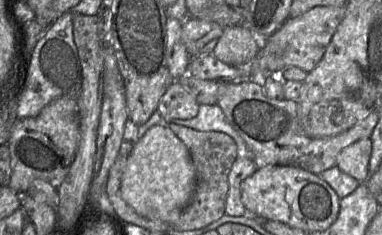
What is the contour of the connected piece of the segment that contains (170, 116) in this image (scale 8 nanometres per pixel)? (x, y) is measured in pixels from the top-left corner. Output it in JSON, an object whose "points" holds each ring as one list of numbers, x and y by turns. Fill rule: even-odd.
{"points":[[178,81,167,89,158,104,158,111,166,123,173,120,189,120,197,116,199,104,194,96]]}

